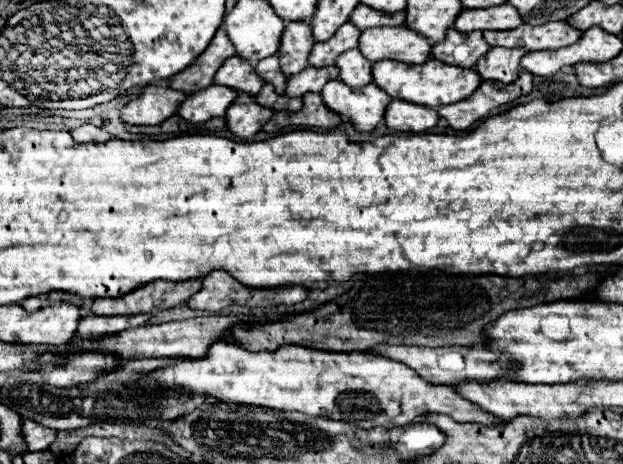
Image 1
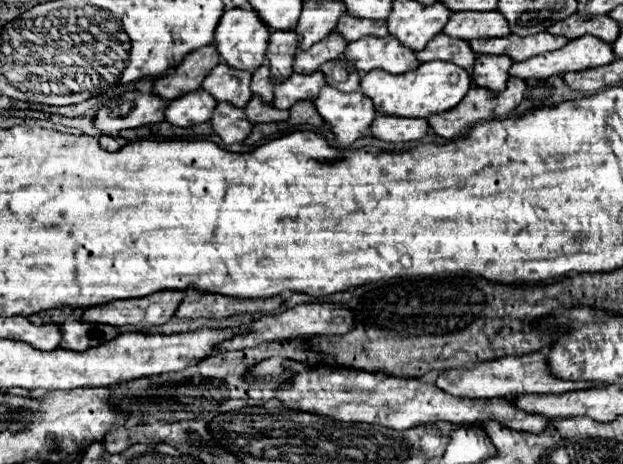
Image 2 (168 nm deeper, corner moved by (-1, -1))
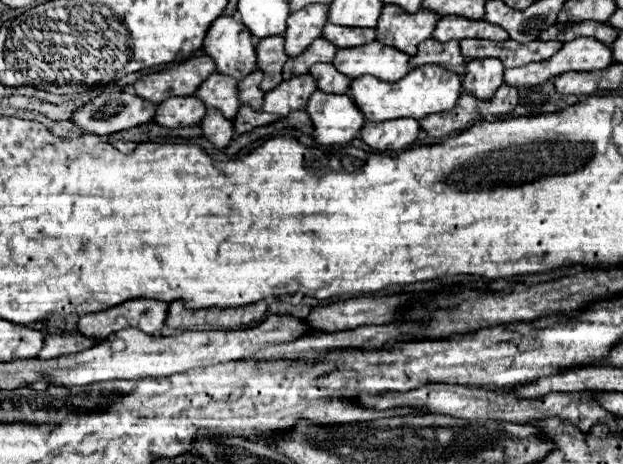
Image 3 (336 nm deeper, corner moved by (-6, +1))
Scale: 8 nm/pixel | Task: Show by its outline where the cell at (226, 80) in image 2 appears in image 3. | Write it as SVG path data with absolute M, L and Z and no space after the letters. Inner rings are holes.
M212 73L194 93L198 99L202 99L202 103L206 107L214 107L218 111L222 111L222 115L226 119L234 119L234 115L238 113L240 101L238 101L238 81L234 81L232 77L226 77L222 73Z

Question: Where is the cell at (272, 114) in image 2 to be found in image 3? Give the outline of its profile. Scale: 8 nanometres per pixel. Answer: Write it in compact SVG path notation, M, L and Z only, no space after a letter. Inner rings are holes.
M242 105L234 117L234 131L236 135L242 135L242 133L250 133L252 129L256 127L262 127L262 125L270 125L278 121L276 115L272 113L264 113L264 111L254 111L250 109L248 105Z

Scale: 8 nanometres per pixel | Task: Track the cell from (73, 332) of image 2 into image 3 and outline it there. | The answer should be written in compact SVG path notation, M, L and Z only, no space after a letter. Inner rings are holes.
M48 335L44 341L44 349L38 353L40 359L52 359L60 355L78 353L82 349L88 349L90 345L96 345L94 339L88 339L84 335Z

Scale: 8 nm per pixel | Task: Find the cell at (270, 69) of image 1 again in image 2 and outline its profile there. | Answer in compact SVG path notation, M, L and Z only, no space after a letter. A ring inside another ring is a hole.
M261 65L261 67L253 73L253 81L251 81L253 93L261 95L265 103L273 103L273 83L271 83L269 77L271 77L269 65Z

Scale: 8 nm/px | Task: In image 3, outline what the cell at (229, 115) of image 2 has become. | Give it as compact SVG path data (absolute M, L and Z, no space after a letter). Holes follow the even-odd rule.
M208 109L202 123L200 123L200 127L202 127L204 137L208 141L212 141L216 149L226 149L228 143L234 137L232 121L224 119L224 115L218 109Z

